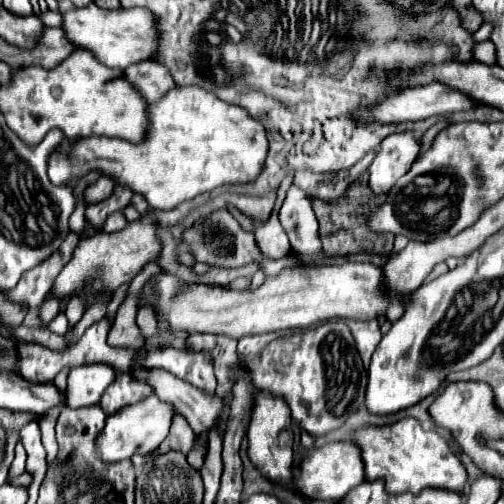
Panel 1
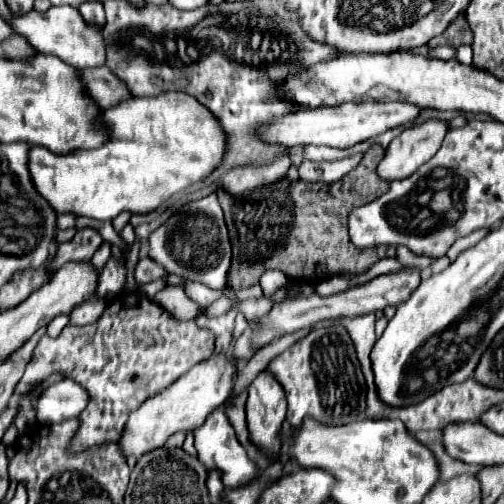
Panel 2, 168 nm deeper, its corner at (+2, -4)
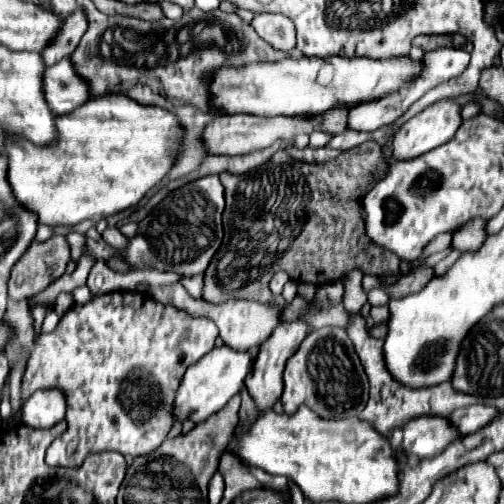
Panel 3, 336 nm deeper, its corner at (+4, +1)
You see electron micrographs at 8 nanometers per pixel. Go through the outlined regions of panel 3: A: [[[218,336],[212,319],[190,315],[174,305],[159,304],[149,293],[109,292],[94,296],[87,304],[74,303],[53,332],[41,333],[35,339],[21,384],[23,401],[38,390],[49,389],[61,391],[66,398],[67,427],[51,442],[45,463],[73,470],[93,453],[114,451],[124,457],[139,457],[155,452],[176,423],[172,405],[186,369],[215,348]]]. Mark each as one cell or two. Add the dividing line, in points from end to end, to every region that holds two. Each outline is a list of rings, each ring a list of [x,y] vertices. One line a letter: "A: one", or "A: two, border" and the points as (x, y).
A: one

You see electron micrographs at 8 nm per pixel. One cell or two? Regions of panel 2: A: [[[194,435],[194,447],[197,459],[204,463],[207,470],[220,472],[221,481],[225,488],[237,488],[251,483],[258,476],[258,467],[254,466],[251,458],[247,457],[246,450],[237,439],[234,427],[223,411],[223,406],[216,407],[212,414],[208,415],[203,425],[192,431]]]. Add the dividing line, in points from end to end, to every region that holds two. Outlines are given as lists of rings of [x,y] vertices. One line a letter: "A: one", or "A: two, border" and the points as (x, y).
A: one

